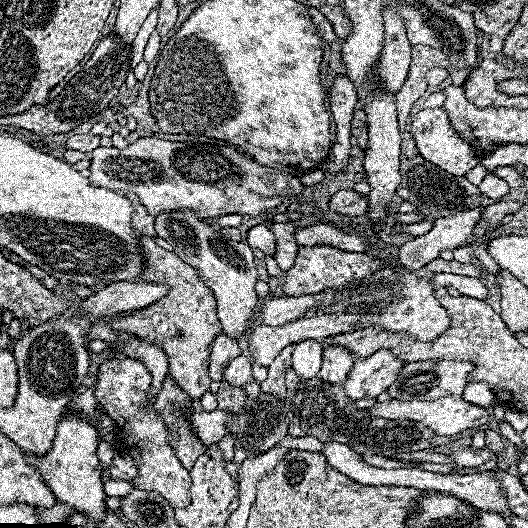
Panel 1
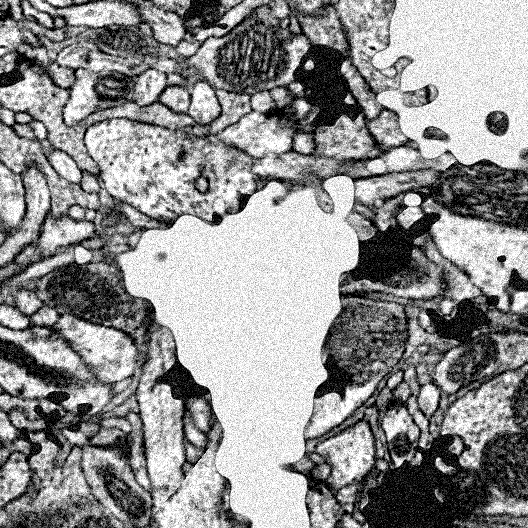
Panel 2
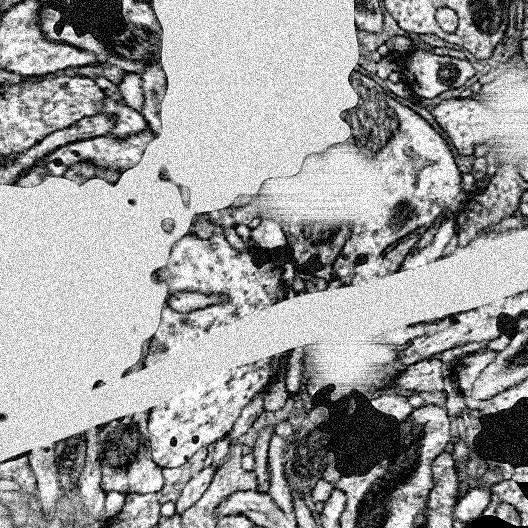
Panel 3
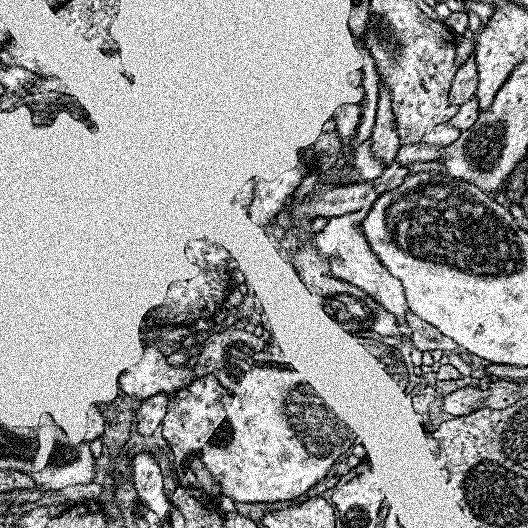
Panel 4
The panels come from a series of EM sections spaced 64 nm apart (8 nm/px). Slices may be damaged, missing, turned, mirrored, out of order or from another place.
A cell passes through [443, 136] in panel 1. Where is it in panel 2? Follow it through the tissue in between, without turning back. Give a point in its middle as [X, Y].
[111, 355]

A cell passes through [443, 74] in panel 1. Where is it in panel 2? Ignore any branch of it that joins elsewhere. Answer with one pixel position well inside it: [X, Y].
[120, 423]

